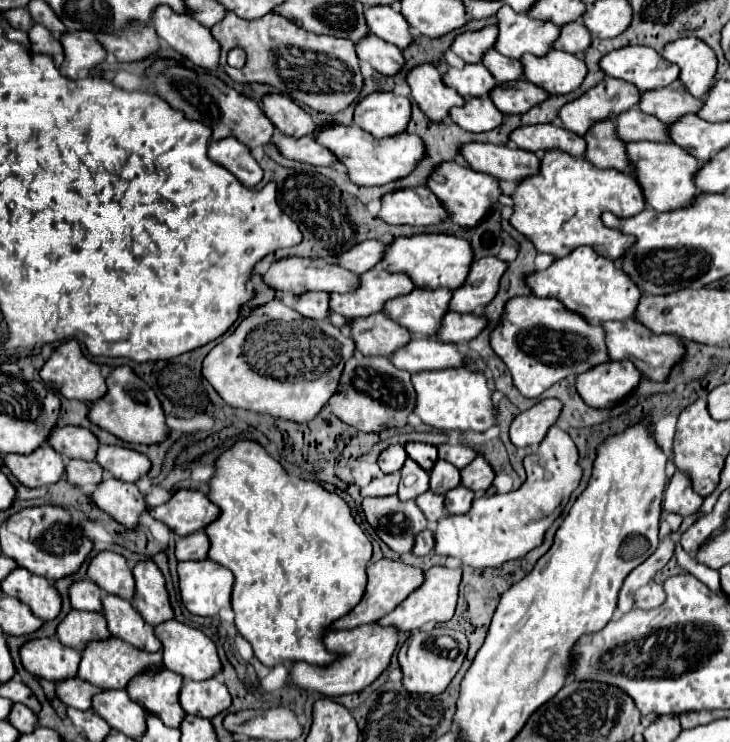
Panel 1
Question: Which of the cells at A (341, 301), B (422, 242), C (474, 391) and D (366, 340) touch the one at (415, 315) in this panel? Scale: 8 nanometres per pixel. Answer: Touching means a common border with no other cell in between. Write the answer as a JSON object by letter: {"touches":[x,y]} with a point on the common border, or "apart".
{"A":{"touches":[395,297]},"B":{"touches":[433,288]},"C":"apart","D":{"touches":[397,322]}}

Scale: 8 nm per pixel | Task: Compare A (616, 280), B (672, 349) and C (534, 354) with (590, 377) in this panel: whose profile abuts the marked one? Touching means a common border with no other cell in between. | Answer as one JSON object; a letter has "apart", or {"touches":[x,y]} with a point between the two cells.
{"A":"apart","B":{"touches":[632,363]},"C":{"touches":[593,367]}}

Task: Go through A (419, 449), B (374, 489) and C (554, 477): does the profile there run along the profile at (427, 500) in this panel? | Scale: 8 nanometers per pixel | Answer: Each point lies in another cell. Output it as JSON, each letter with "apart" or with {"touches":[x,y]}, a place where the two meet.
{"A":"apart","B":"apart","C":{"touches":[439,519]}}

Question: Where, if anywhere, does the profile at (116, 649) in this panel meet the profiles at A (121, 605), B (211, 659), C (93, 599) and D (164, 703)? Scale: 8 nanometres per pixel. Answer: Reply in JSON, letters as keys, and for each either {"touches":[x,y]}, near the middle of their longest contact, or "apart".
{"A":{"touches":[133,645]},"B":{"touches":[161,657]},"C":"apart","D":{"touches":[140,670]}}

